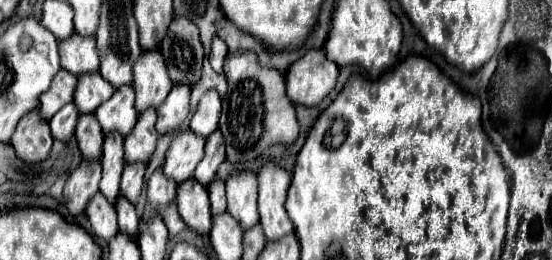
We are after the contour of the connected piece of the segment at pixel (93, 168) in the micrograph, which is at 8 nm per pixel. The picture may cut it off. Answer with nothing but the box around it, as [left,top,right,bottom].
[65,161,101,215]

